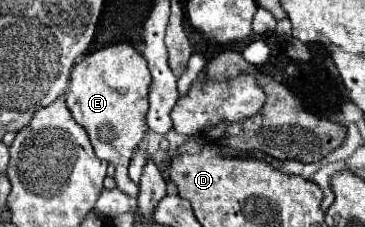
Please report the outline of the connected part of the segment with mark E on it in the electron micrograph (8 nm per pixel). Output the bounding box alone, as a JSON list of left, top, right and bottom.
[67,43,151,197]

